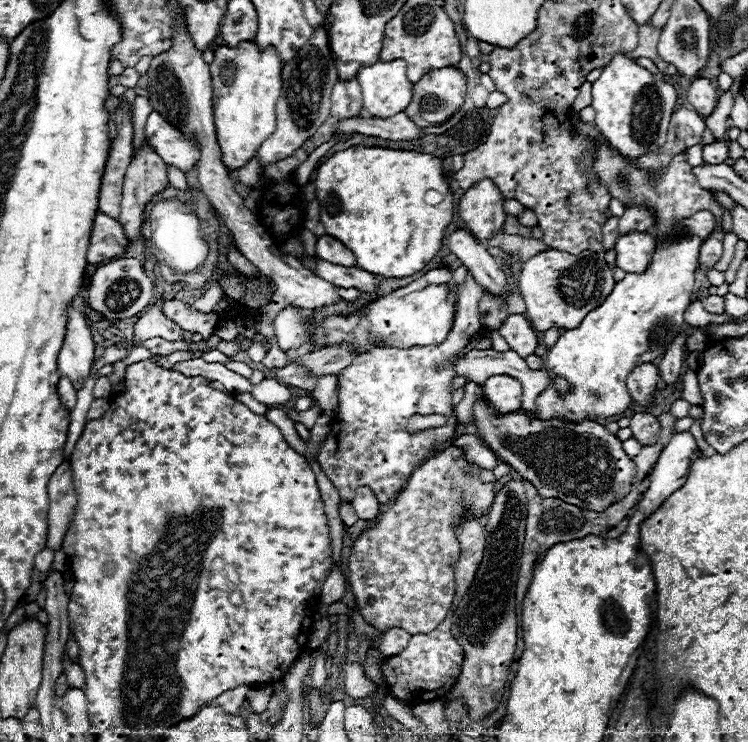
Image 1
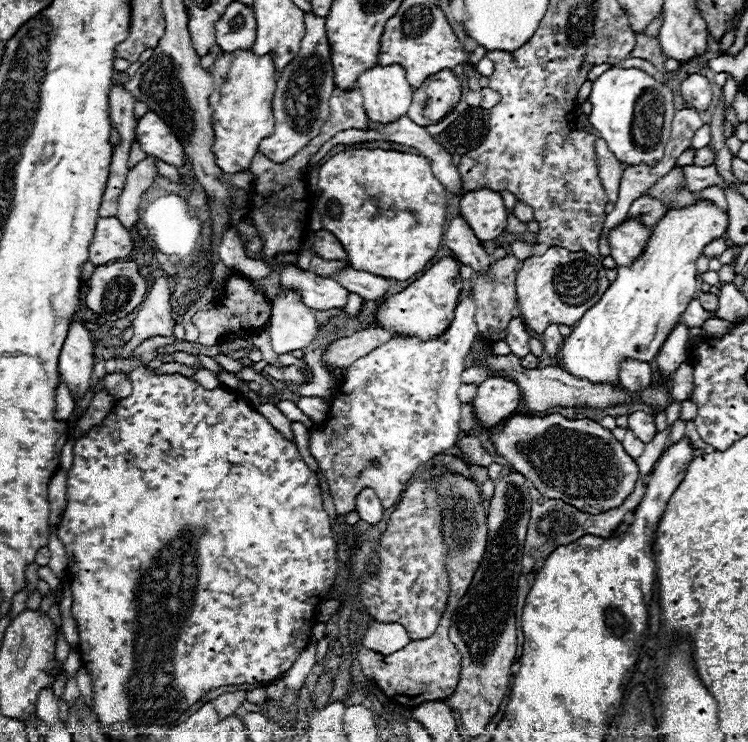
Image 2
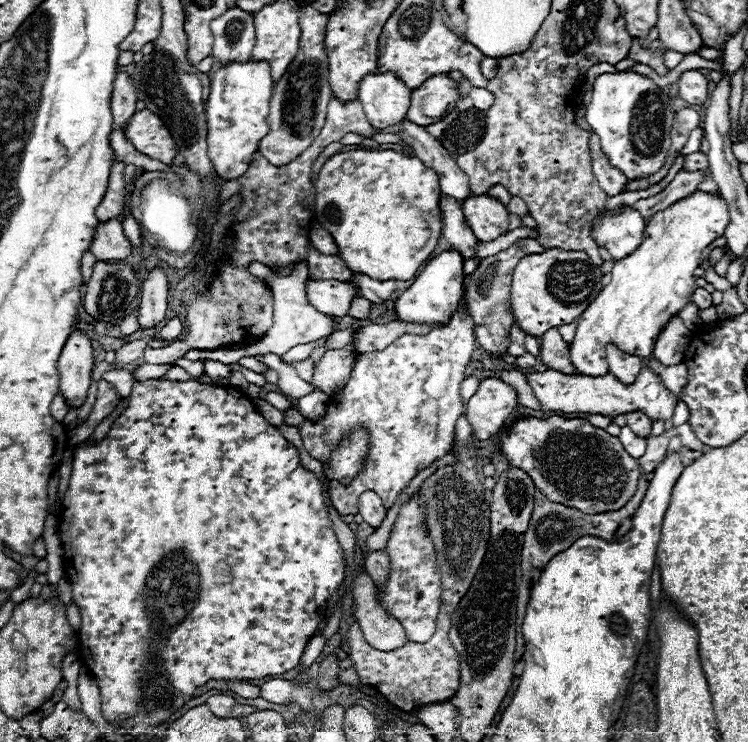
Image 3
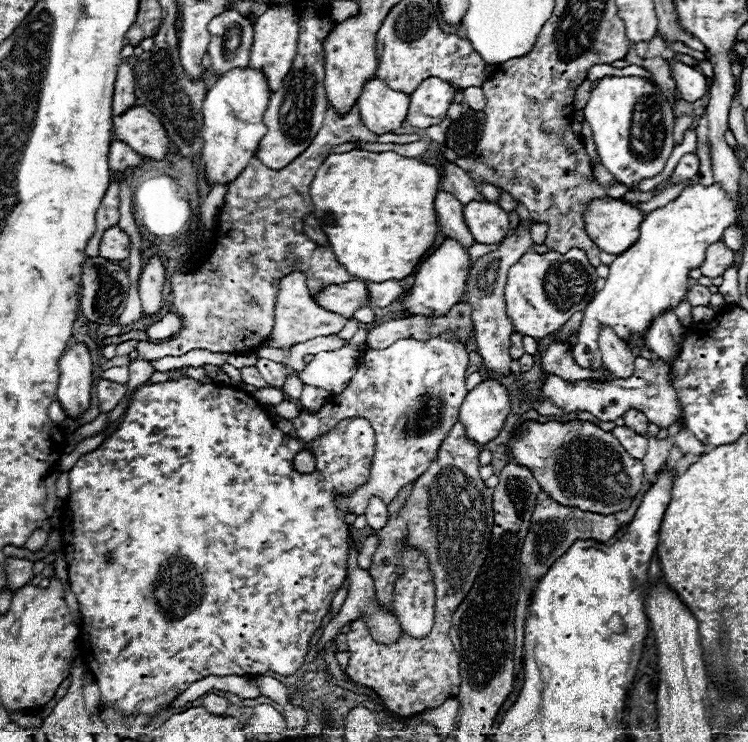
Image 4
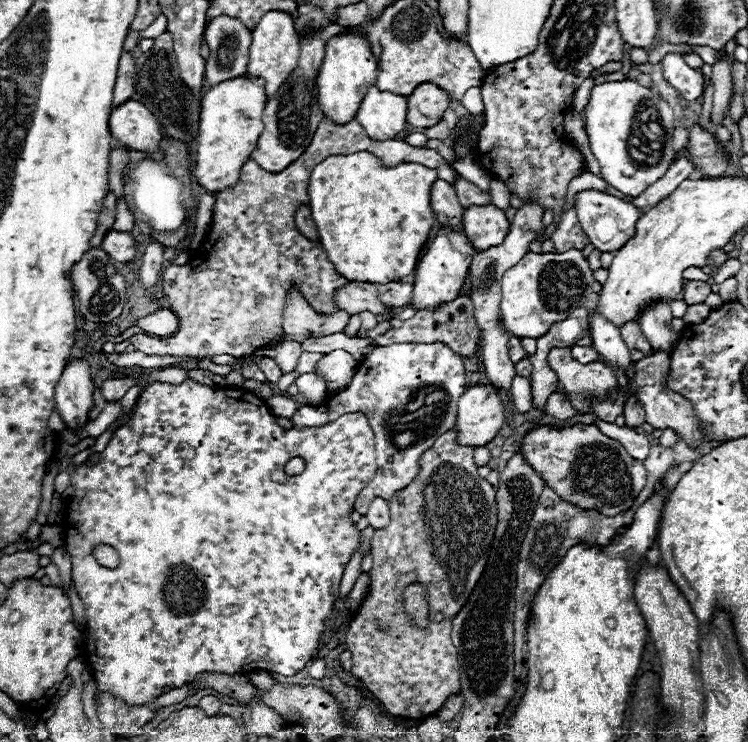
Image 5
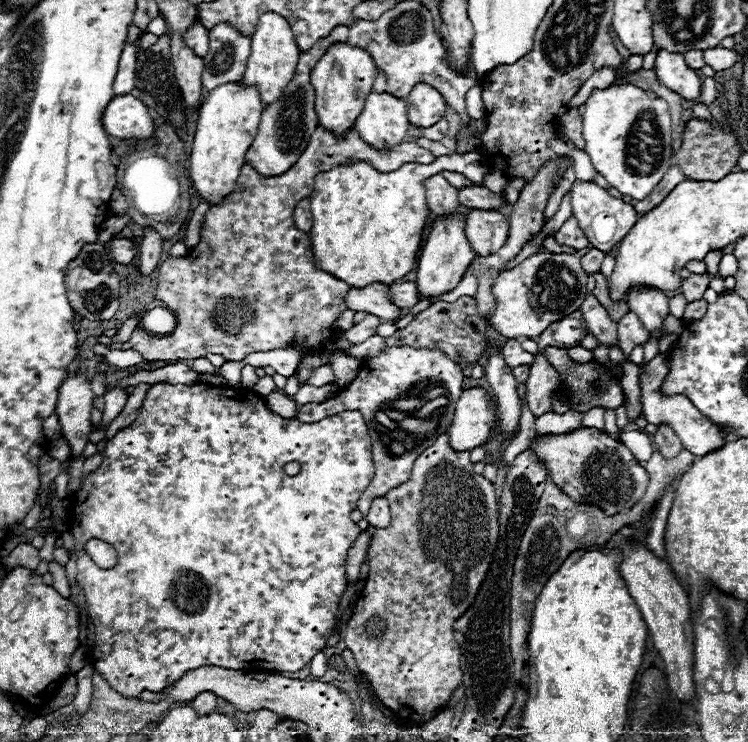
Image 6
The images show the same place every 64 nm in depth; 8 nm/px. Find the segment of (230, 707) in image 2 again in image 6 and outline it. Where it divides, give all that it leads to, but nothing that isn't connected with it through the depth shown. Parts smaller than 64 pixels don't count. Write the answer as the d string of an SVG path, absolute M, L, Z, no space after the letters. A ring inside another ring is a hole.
M202 692L202 694L198 694L198 696L194 698L194 702L192 702L192 708L194 708L198 714L202 714L202 716L212 714L212 712L216 710L216 706L218 706L218 696L212 694L212 692Z

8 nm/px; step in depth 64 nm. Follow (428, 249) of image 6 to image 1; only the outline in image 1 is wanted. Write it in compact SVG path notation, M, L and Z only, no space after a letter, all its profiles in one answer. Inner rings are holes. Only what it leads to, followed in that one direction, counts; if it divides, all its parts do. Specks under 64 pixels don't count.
M436 268L414 280L410 286L398 288L378 300L362 306L348 316L328 316L322 318L314 330L312 344L318 348L328 348L340 342L350 344L358 354L366 354L372 348L412 348L412 346L430 346L440 344L454 326L454 302L458 284L452 284L452 272L448 268Z

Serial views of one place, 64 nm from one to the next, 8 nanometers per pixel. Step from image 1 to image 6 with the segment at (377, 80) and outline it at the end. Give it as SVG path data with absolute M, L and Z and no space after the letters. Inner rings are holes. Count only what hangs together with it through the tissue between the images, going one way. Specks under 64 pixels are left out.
M372 90L356 118L356 130L370 146L394 148L404 142L408 130L406 102L392 94L378 94Z

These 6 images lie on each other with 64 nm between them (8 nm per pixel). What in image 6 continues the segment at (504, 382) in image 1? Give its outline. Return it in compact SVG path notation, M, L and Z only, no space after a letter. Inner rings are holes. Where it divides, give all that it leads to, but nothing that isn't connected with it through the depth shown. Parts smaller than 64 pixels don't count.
M468 388L456 402L452 426L448 428L450 446L458 452L472 450L488 442L496 428L496 408L484 388Z

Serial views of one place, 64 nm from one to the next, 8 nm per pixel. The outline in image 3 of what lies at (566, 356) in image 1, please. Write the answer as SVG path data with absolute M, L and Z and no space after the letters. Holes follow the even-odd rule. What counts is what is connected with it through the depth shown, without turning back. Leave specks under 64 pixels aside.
M694 192L688 198L678 200L664 212L654 214L646 222L644 240L636 252L628 258L614 262L612 280L604 286L598 298L578 318L574 340L568 344L570 362L582 376L606 376L606 346L614 344L618 350L650 358L658 334L668 320L676 316L694 294L696 276L694 270L700 264L702 250L718 240L730 224L728 206L720 196Z

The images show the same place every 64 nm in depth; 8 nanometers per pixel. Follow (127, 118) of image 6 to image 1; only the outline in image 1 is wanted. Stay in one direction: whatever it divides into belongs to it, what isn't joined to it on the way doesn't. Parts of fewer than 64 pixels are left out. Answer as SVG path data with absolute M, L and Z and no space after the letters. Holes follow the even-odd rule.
M152 112L146 120L146 138L168 166L176 166L182 172L192 172L200 160L198 144L168 124L158 112Z

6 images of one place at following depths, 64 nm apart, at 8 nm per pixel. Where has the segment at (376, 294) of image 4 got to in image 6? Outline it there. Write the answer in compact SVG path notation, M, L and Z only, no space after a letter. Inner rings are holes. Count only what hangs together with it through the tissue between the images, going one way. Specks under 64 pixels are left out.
M396 282L396 284L390 284L388 296L400 308L410 308L410 306L414 306L418 302L416 284L414 282Z

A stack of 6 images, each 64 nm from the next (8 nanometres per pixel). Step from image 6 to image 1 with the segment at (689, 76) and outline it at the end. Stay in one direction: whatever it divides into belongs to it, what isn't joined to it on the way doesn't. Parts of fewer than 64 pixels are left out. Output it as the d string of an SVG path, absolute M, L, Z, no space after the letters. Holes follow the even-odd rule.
M696 78L692 80L692 84L688 86L688 102L690 106L700 114L700 116L710 116L716 110L718 104L718 88L708 80L708 78Z

